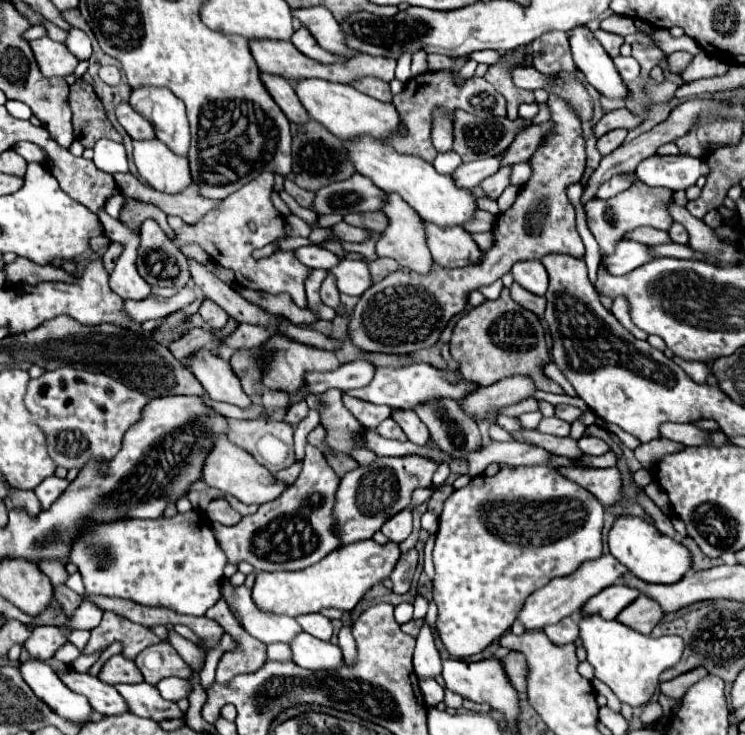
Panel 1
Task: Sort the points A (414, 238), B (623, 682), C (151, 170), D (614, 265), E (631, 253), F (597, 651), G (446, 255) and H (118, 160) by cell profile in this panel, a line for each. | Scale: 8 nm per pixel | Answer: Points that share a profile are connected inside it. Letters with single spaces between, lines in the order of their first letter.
A
B F
C
D E
G
H

